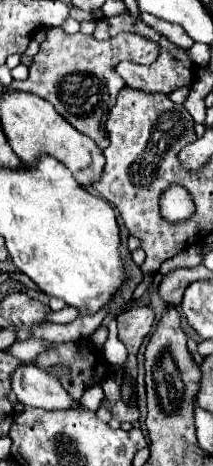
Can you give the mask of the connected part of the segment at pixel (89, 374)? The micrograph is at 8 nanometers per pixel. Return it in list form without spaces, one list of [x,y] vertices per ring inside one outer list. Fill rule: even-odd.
[[[81,338],[81,340],[75,340],[75,342],[61,342],[61,344],[55,342],[55,344],[47,344],[45,352],[41,352],[31,364],[39,366],[39,368],[43,368],[47,372],[53,372],[53,368],[57,368],[57,366],[67,368],[67,372],[63,372],[61,376],[57,376],[57,380],[67,390],[67,394],[71,394],[71,398],[75,398],[75,400],[79,400],[87,388],[91,388],[95,384],[101,384],[107,376],[111,376],[109,362],[105,360],[105,356],[99,350],[95,350],[91,346],[91,342],[87,338],[85,340]]]

